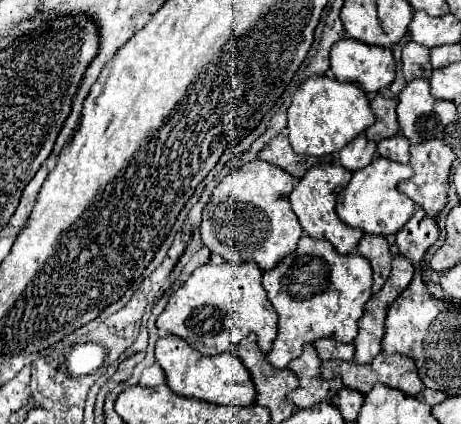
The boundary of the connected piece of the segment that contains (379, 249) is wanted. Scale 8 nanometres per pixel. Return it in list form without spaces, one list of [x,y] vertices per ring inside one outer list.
[[[364,235],[360,239],[360,245],[358,245],[358,253],[364,255],[372,269],[374,269],[374,285],[372,285],[372,291],[378,293],[380,287],[384,285],[384,281],[388,279],[390,275],[390,251],[388,251],[388,241],[382,237],[382,235]]]

